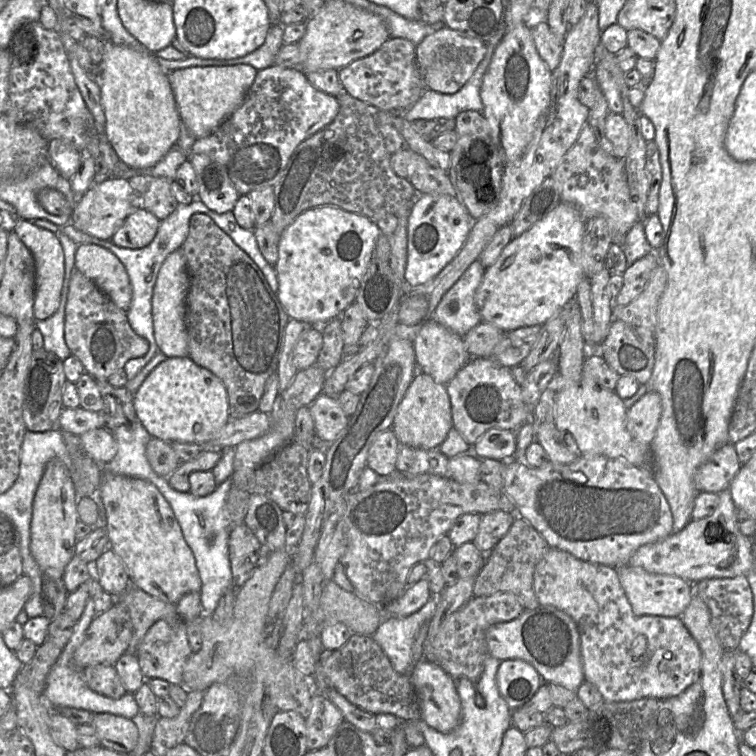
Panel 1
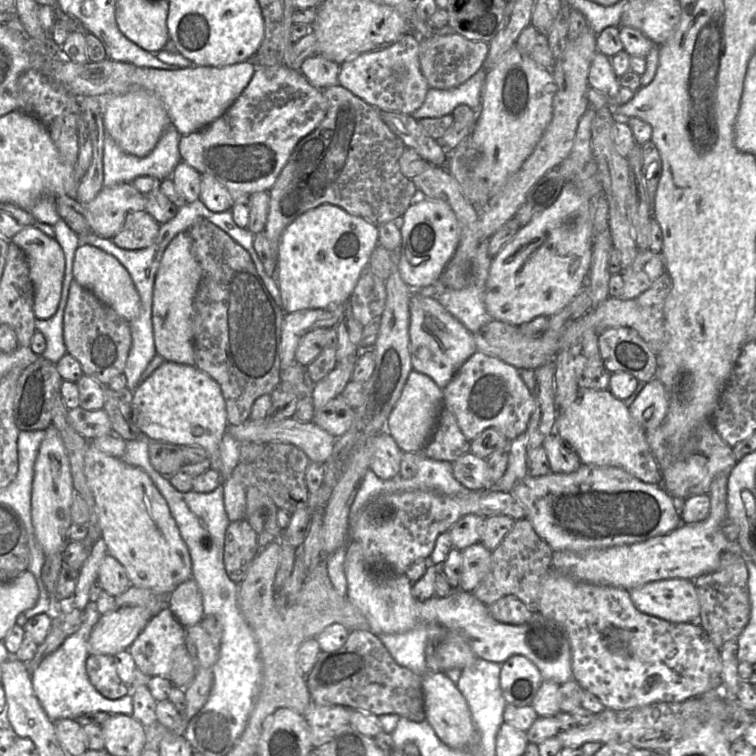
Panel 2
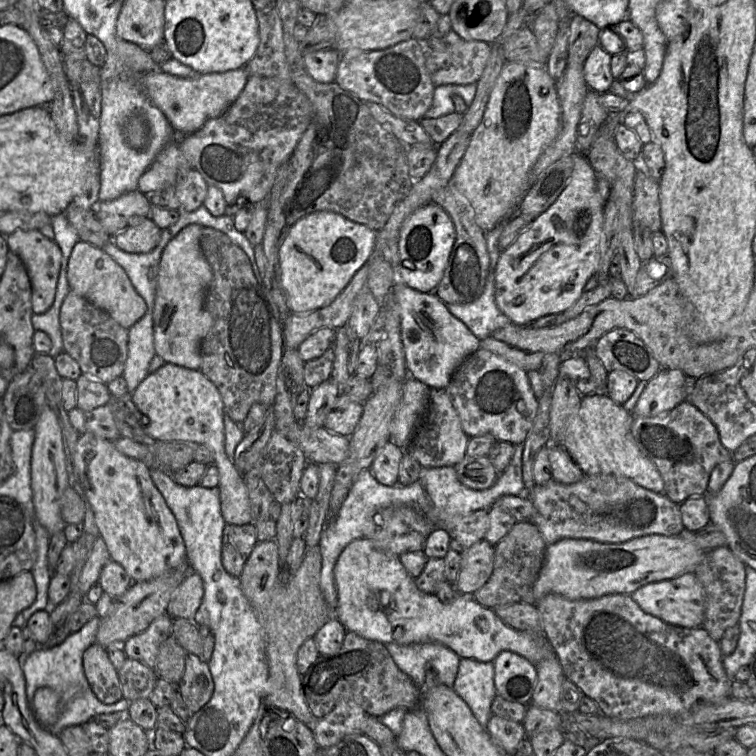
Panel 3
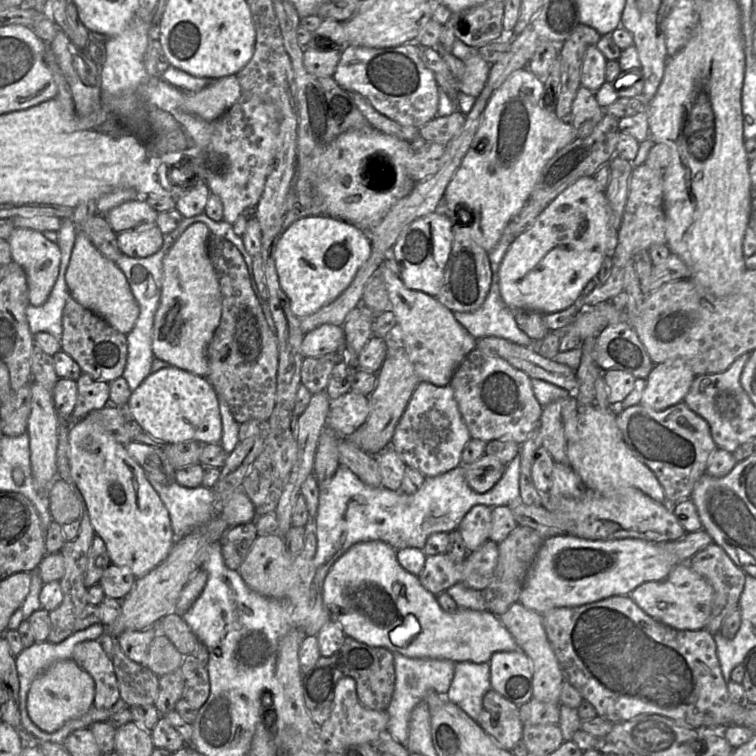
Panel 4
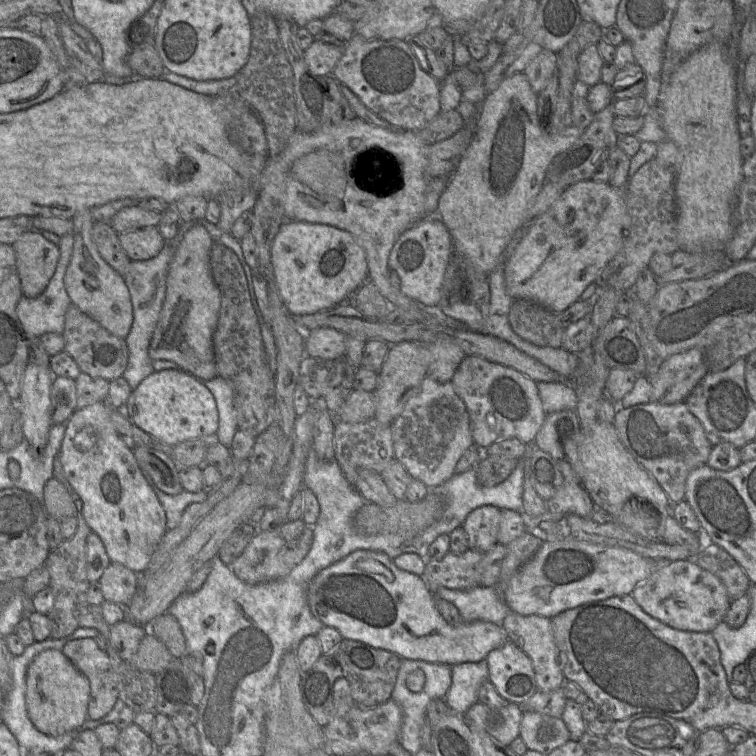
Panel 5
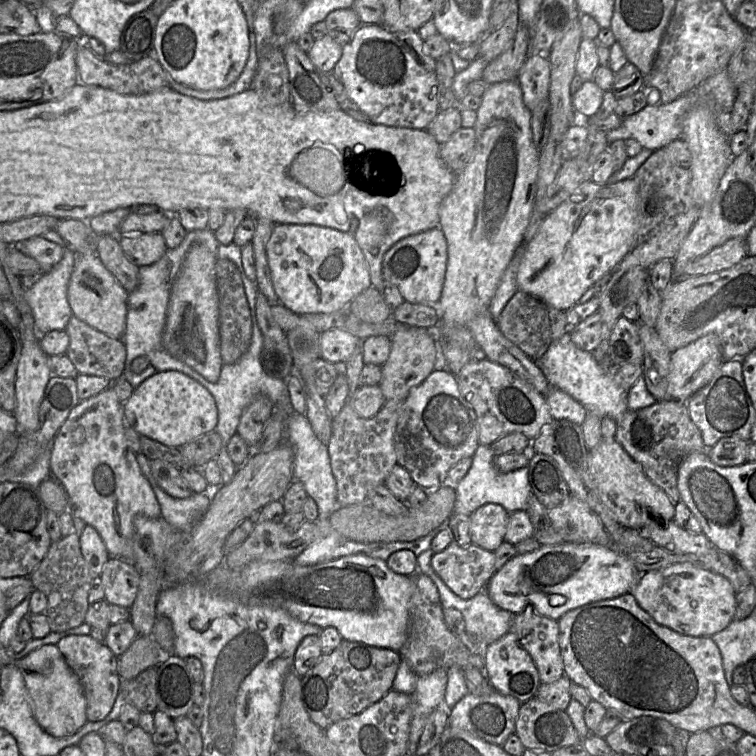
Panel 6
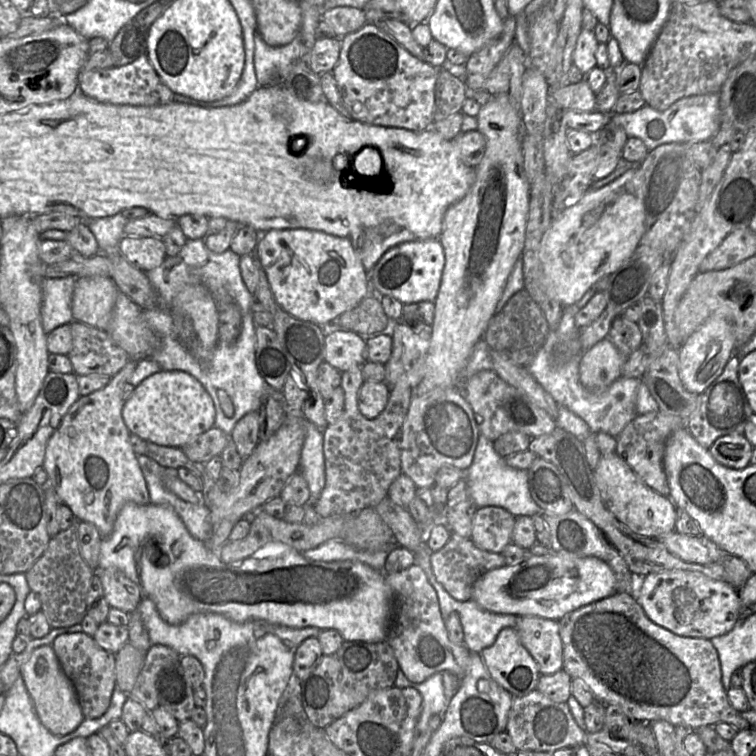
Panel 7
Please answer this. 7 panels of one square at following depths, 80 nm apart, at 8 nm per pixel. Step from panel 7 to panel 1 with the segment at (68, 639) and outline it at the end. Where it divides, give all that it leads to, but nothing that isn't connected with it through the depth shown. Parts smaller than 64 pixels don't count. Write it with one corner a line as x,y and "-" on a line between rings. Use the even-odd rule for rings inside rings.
92,665
86,667
82,672
83,679
89,688
101,695
118,699
127,693
127,690
113,665

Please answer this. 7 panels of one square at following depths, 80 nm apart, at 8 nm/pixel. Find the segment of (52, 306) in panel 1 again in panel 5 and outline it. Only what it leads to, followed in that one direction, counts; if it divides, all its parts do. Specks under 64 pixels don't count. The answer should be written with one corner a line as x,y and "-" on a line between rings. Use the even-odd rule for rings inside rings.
31,230
21,235
12,248
22,294
28,298
38,297
55,272
59,247
45,239
41,231

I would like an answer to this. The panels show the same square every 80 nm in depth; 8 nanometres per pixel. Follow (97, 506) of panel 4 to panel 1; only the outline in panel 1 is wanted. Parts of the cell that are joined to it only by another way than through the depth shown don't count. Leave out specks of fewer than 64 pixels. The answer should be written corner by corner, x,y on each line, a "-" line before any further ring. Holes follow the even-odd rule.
105,473
98,488
106,511
109,547
123,561
131,585
176,604
185,594
201,591
195,557
168,501
147,480

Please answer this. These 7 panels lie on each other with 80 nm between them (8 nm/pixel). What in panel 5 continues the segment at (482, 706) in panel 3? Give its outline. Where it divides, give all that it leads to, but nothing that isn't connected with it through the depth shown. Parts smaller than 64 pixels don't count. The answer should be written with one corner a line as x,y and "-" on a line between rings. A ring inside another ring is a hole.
486,660
479,662
458,663
452,668
452,683
445,696
451,712
465,714
478,702
478,691
481,685
489,680

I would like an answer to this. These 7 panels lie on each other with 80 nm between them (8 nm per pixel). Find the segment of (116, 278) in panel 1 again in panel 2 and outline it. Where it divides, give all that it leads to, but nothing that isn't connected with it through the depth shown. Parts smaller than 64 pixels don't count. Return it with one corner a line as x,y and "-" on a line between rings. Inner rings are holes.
81,243
74,254
72,274
79,285
91,291
127,322
138,316
141,307
140,297
128,271
114,256
92,245

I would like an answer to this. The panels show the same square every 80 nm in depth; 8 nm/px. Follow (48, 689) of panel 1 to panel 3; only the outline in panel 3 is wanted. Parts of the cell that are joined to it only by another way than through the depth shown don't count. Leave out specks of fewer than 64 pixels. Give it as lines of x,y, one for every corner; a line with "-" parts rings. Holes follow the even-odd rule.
97,615
88,621
79,631
70,633
60,645
52,648
45,648
40,645
32,653
22,658
22,670
26,682
26,699
32,712
33,697
38,688
52,688
64,700
64,708
58,719
53,725
46,727
54,735
58,736
68,726
83,725
97,715
127,712
129,709
130,702
125,698
114,704
100,702
85,676
82,665
83,653
89,646
96,643
96,635
100,623
101,618

